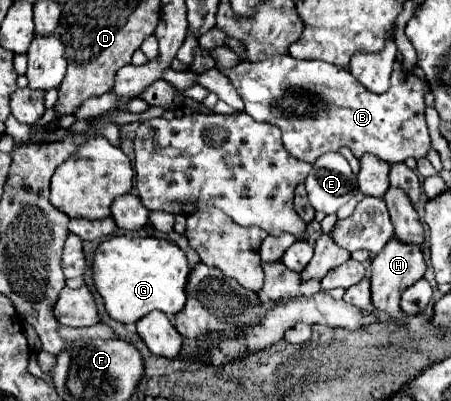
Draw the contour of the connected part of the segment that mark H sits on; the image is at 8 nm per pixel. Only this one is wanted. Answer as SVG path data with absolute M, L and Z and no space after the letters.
M391 239L387 247L379 255L375 255L371 261L371 299L375 309L387 313L391 317L391 323L395 323L397 327L405 327L407 313L399 305L403 287L413 285L423 275L425 275L425 259L419 247L405 245L405 243L399 243L397 239Z

